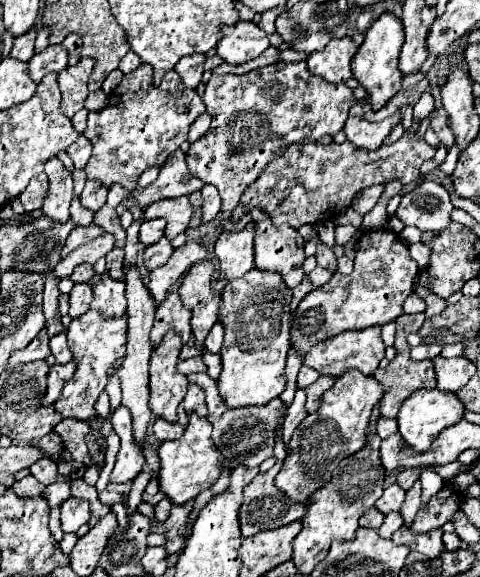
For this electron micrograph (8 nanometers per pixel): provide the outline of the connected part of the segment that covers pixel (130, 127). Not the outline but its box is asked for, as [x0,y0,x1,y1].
[84,65,206,191]

